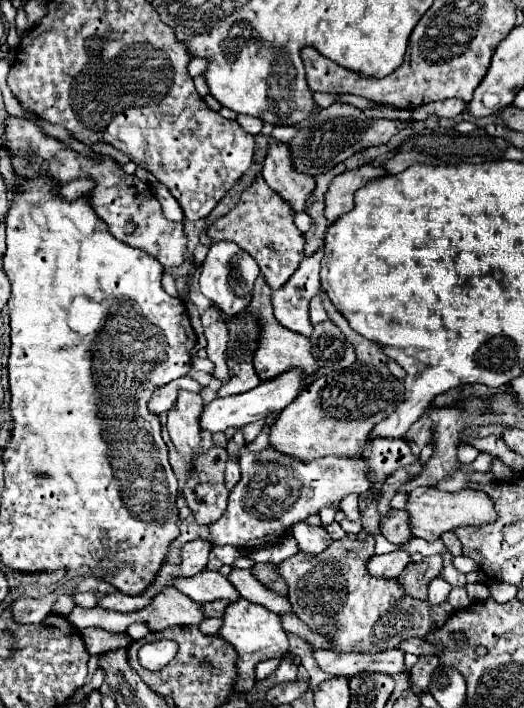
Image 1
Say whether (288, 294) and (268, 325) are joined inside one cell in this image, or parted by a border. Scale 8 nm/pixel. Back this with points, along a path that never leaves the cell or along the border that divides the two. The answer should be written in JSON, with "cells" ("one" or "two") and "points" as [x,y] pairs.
{"cells":"two","points":[[272,290],[271,299],[275,319],[283,327],[310,337]]}

